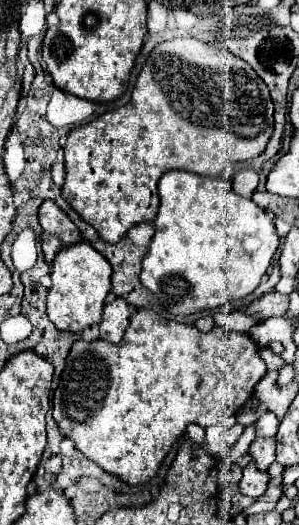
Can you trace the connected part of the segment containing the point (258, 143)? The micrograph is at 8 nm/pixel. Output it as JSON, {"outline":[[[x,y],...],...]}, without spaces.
{"outline":[[[177,37],[177,39],[169,39],[169,41],[163,41],[159,43],[151,55],[147,57],[147,63],[141,71],[141,75],[137,77],[137,83],[135,83],[135,93],[131,95],[131,101],[122,107],[115,109],[115,111],[107,111],[103,115],[99,115],[97,119],[93,119],[91,123],[87,125],[81,125],[81,127],[75,127],[69,131],[69,139],[65,143],[65,169],[67,169],[67,175],[65,175],[65,183],[61,187],[63,191],[63,199],[87,221],[91,223],[91,227],[95,227],[95,231],[99,233],[99,237],[107,243],[117,243],[121,237],[127,235],[127,231],[137,225],[137,223],[151,223],[155,221],[157,217],[157,209],[159,209],[159,195],[157,195],[157,181],[161,179],[161,175],[169,169],[185,169],[185,171],[191,171],[191,173],[199,173],[199,175],[211,175],[211,177],[217,177],[223,173],[223,169],[227,165],[235,165],[235,163],[245,163],[257,155],[263,153],[269,137],[273,133],[273,101],[271,101],[271,95],[269,95],[269,87],[263,83],[263,79],[253,71],[253,67],[249,63],[245,63],[243,59],[235,57],[233,53],[229,51],[223,51],[223,49],[215,49],[199,39],[183,39],[183,37]]]}

